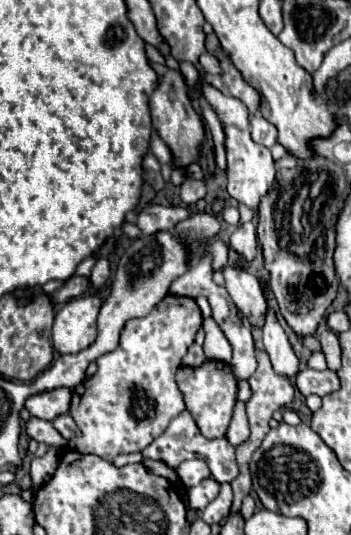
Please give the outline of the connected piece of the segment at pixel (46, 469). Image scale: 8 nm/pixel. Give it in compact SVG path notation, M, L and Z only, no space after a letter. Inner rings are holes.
M48 448L46 454L42 458L34 458L32 466L30 466L30 474L32 474L32 486L34 490L42 488L54 474L54 470L58 468L58 454L64 448Z

